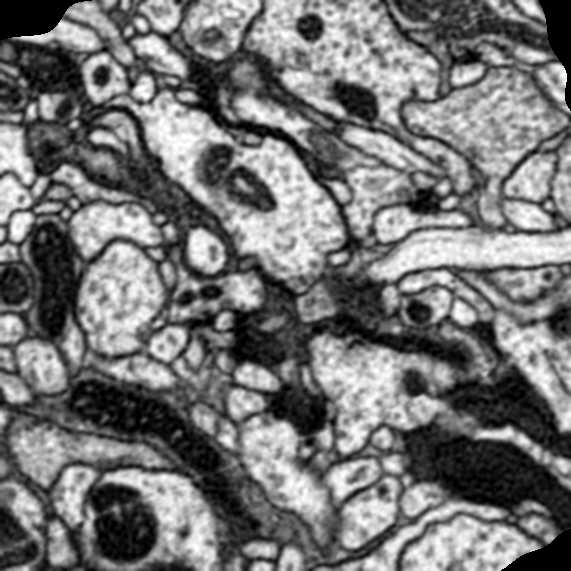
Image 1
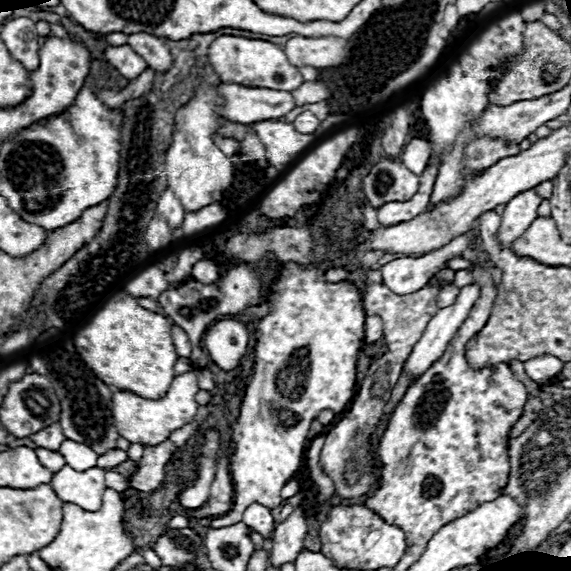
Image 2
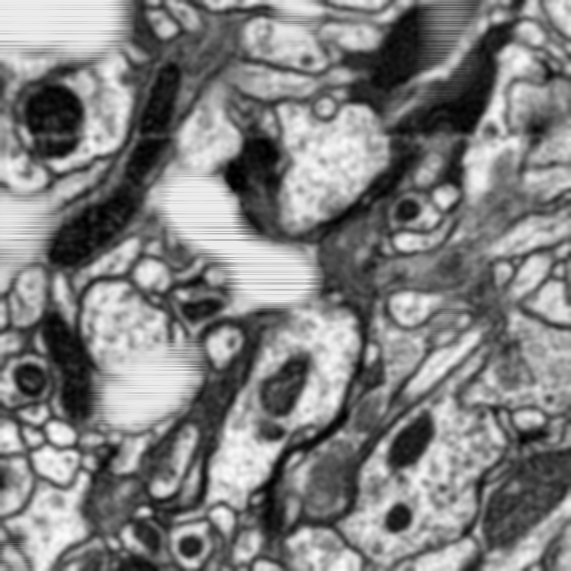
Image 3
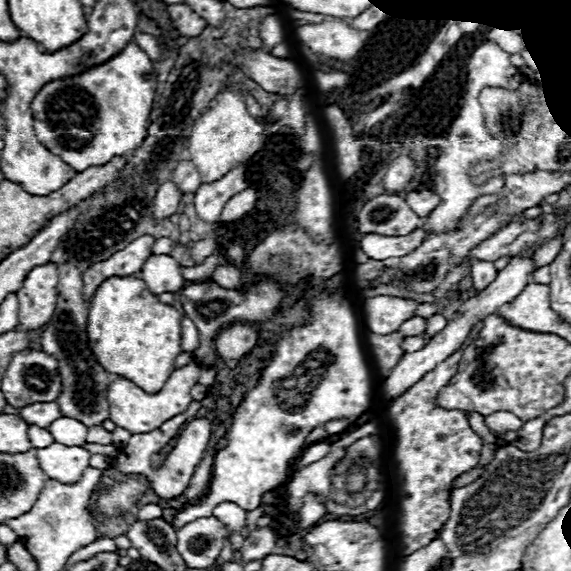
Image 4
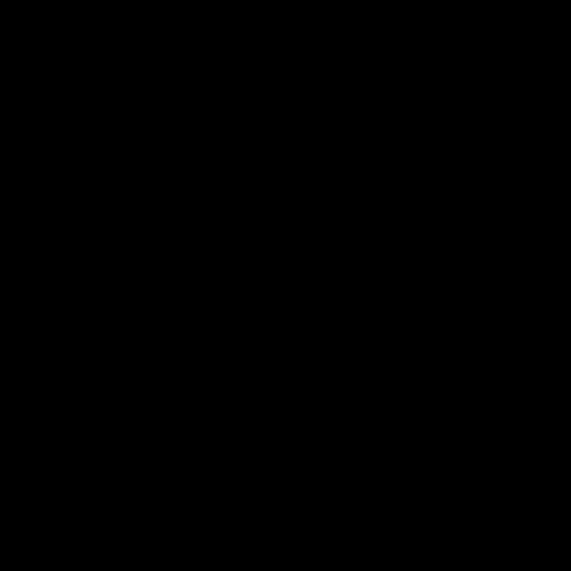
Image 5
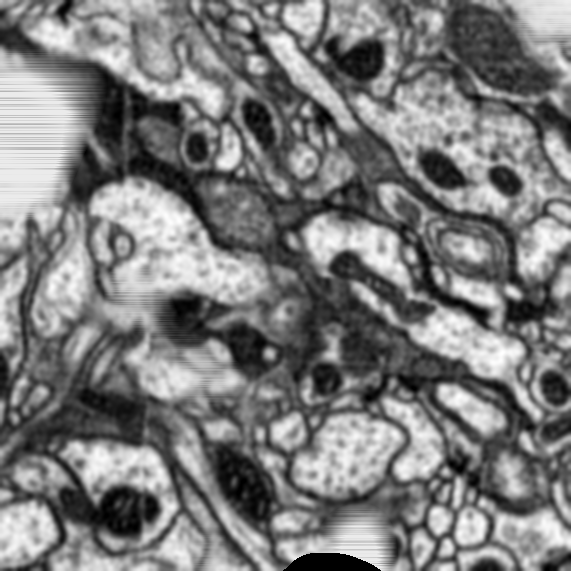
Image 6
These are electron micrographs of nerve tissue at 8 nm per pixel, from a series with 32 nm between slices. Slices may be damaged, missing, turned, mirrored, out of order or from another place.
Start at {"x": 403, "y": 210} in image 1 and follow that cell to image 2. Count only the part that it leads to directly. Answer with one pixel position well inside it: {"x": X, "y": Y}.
{"x": 405, "y": 275}

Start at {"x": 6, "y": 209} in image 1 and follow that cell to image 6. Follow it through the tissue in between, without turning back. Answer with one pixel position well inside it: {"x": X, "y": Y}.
{"x": 472, "y": 527}

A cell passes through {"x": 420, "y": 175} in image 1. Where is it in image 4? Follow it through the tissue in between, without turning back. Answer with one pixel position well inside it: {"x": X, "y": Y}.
{"x": 417, "y": 342}

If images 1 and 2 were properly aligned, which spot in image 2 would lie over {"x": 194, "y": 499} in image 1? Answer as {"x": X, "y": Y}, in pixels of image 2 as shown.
{"x": 109, "y": 162}

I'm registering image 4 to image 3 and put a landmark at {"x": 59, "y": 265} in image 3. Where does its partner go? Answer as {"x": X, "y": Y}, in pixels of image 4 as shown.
{"x": 73, "y": 262}

